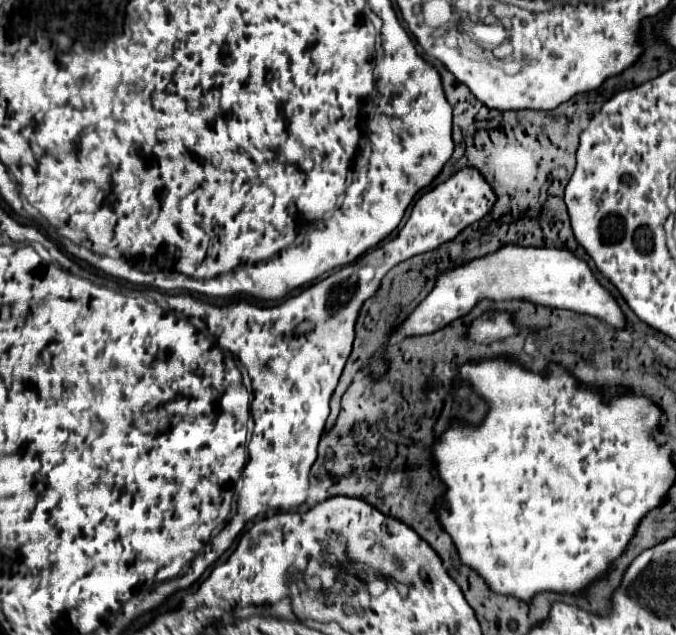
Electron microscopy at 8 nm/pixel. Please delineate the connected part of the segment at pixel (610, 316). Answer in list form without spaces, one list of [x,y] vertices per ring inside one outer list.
[[[505,245],[497,253],[473,259],[461,267],[445,271],[437,277],[433,291],[419,303],[419,307],[407,317],[399,327],[401,335],[423,335],[433,333],[447,323],[467,315],[473,307],[483,301],[531,301],[533,305],[571,309],[577,313],[587,313],[597,319],[607,321],[615,329],[623,329],[625,317],[617,301],[597,283],[587,263],[577,259],[571,251],[565,249],[547,249],[547,247],[519,247]]]

